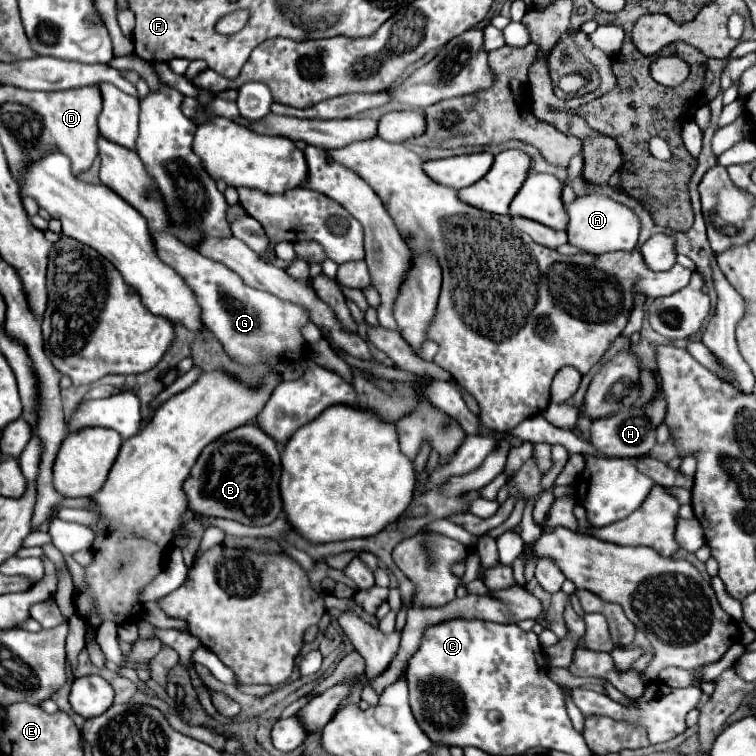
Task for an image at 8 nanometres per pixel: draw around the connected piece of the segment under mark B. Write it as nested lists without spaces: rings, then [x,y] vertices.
[[[244,424],[222,434],[202,450],[190,470],[188,480],[184,480],[182,490],[188,498],[188,510],[198,516],[228,518],[246,526],[272,524],[280,516],[280,452],[276,448],[276,442],[268,438],[262,430],[258,430],[254,424]]]

